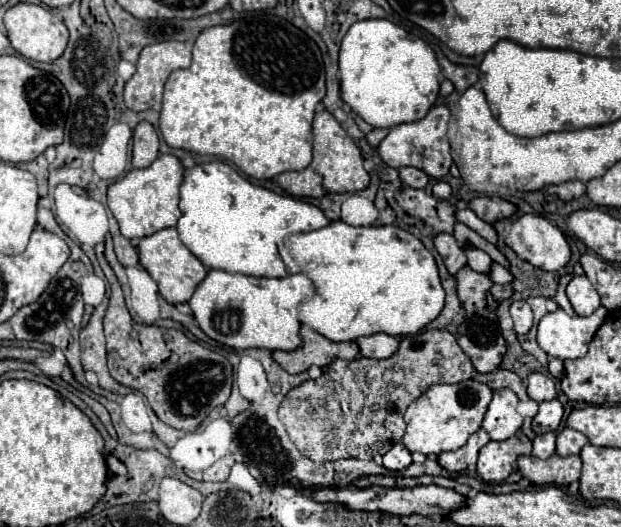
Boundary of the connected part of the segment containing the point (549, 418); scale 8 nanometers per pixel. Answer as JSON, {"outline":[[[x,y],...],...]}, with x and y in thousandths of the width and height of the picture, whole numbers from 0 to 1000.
{"outline":[[[884,759],[868,767],[868,782],[855,797],[855,812],[862,824],[890,820],[900,812],[907,793],[907,767],[900,759]]]}

